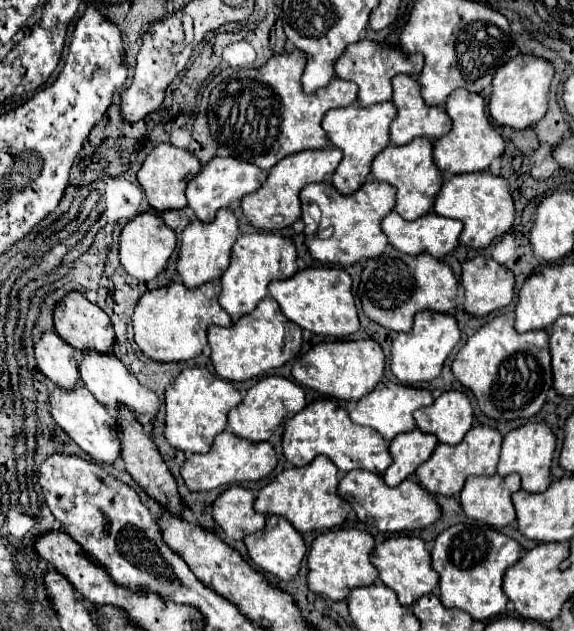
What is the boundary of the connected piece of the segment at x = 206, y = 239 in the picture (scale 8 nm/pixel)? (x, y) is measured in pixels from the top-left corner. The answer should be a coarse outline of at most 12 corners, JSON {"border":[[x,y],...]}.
{"border":[[221,208],[187,224],[177,272],[197,288],[229,268],[239,220]]}

